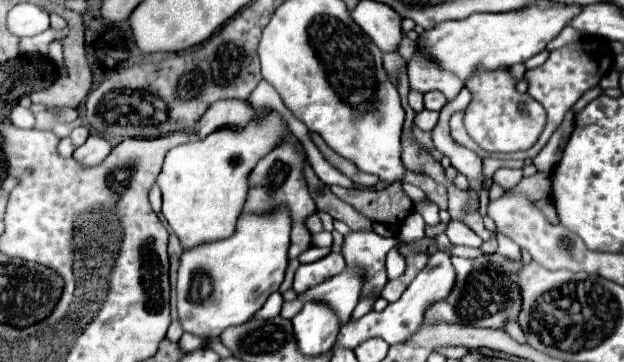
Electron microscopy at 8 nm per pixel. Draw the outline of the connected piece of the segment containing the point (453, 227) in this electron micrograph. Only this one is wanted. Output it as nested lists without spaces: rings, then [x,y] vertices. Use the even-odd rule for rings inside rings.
[[[452,221],[446,229],[446,235],[450,237],[450,241],[454,245],[468,245],[468,247],[480,247],[484,241],[464,223],[460,221]]]

